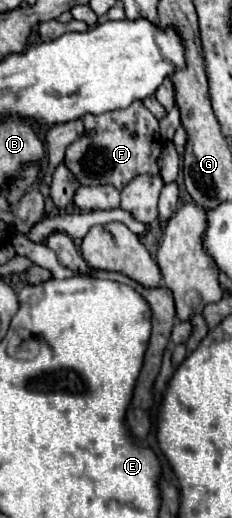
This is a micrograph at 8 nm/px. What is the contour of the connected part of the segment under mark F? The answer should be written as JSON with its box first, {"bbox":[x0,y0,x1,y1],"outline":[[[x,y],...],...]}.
{"bbox":[66,100,162,190],"outline":[[[142,100],[134,102],[132,106],[124,108],[124,110],[112,110],[100,116],[84,116],[84,134],[80,136],[80,140],[72,142],[66,148],[66,166],[68,170],[74,174],[74,178],[82,184],[82,186],[102,186],[102,184],[112,184],[118,190],[122,190],[132,178],[140,176],[140,174],[158,174],[158,156],[162,150],[160,144],[160,126],[158,120],[154,118],[154,114],[144,106]]]}

